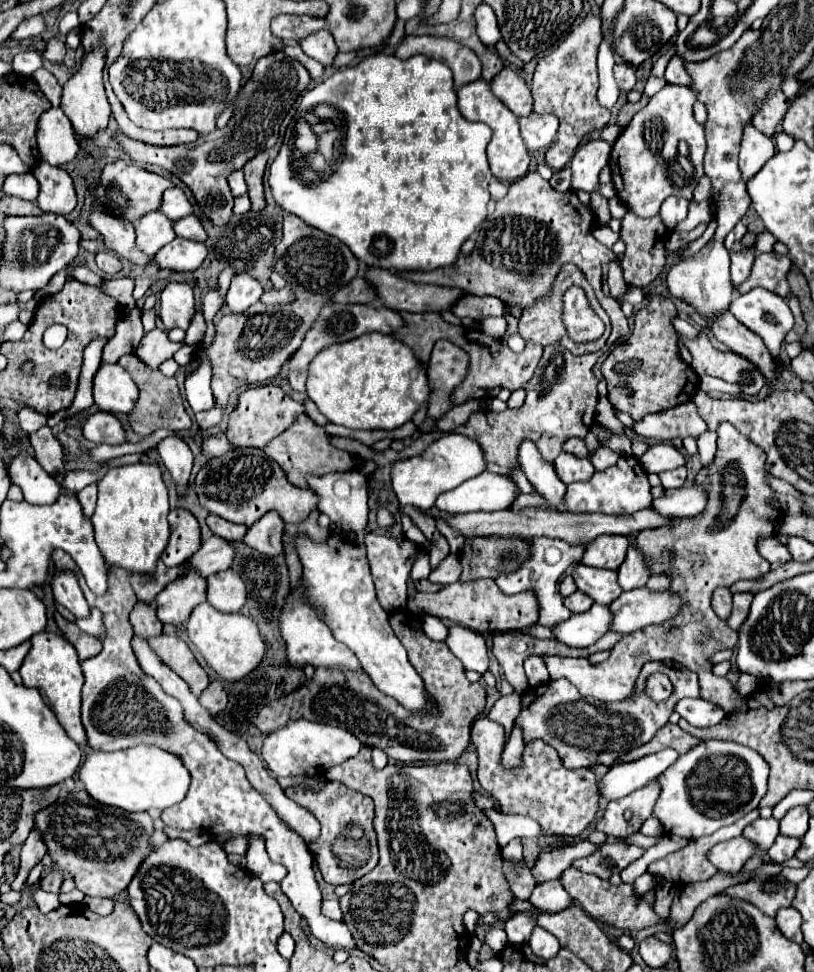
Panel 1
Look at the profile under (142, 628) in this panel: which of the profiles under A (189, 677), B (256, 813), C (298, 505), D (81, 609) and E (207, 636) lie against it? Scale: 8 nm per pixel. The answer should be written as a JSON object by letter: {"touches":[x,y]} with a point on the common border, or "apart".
{"A":{"touches":[155,636]},"B":{"touches":[129,620]},"C":"apart","D":"apart","E":"apart"}

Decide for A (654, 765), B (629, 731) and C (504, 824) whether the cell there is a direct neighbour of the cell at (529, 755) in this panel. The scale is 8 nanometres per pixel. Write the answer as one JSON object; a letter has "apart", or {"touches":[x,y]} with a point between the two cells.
{"A":{"touches":[598,789]},"B":{"touches":[557,753]},"C":{"touches":[535,821]}}

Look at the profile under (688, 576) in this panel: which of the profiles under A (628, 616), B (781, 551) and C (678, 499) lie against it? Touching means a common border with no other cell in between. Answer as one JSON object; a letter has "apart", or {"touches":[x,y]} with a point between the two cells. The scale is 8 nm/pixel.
{"A":{"touches":[662,621]},"B":{"touches":[759,552]},"C":{"touches":[705,506]}}

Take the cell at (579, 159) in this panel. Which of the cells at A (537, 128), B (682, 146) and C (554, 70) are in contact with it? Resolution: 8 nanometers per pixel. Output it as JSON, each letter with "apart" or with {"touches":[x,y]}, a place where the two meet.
{"A":"apart","B":{"touches":[614,189]},"C":{"touches":[574,153]}}

